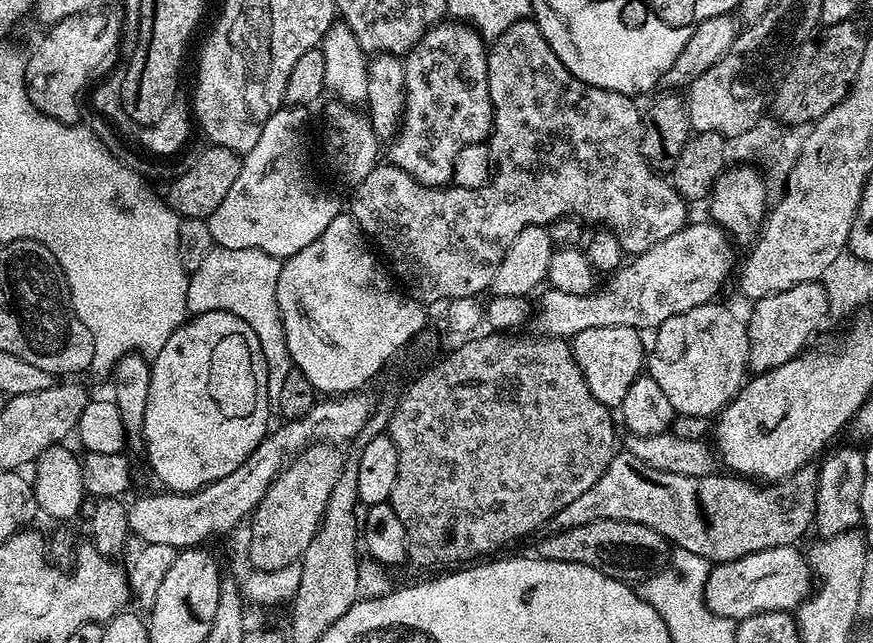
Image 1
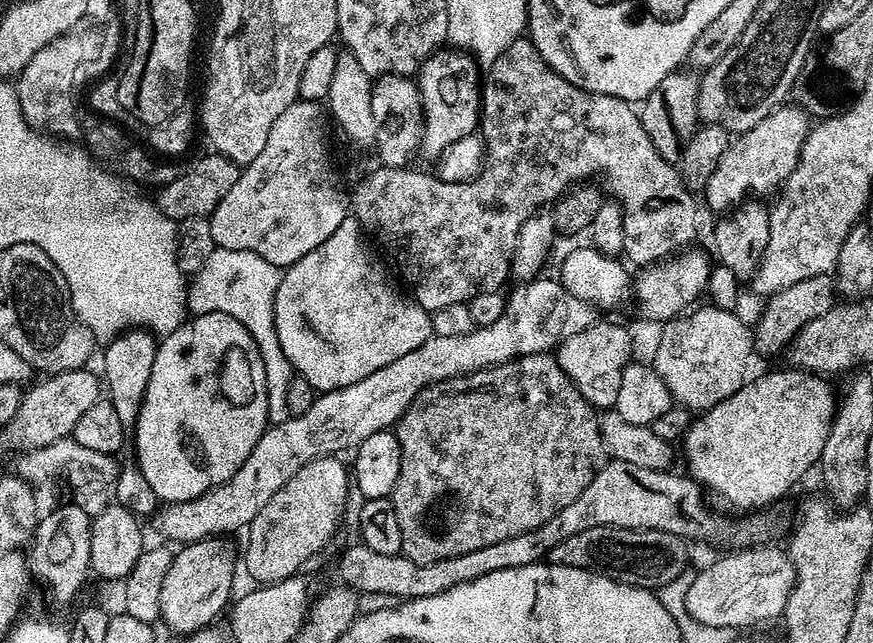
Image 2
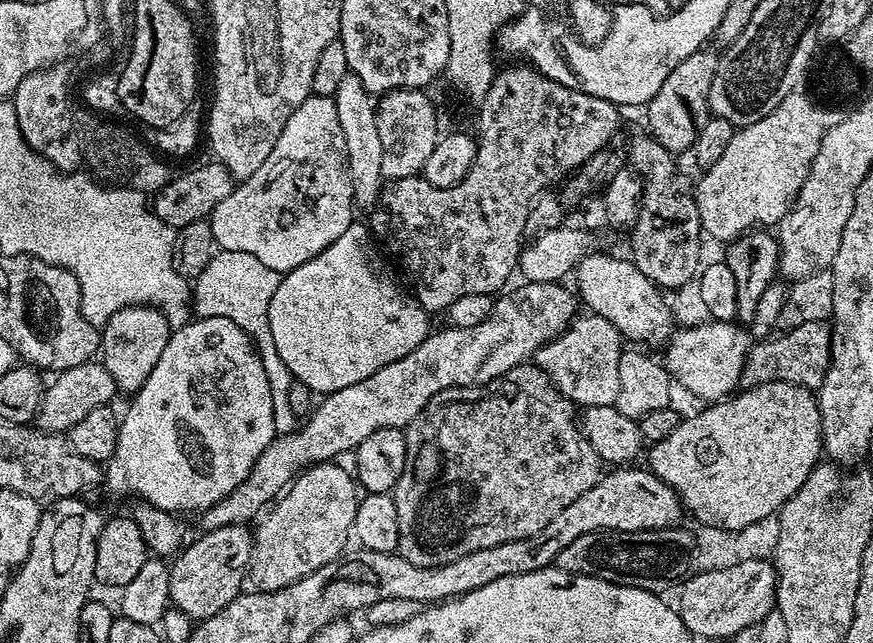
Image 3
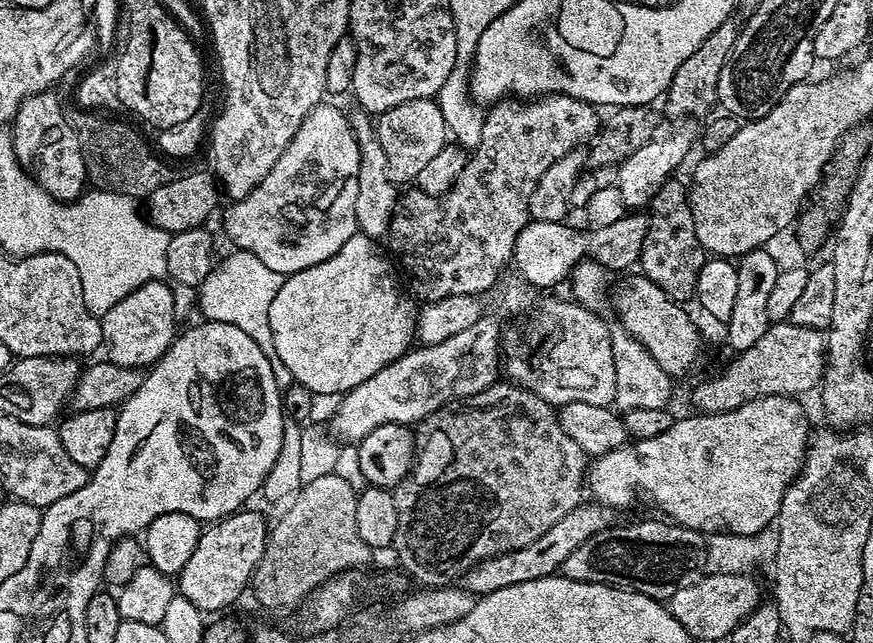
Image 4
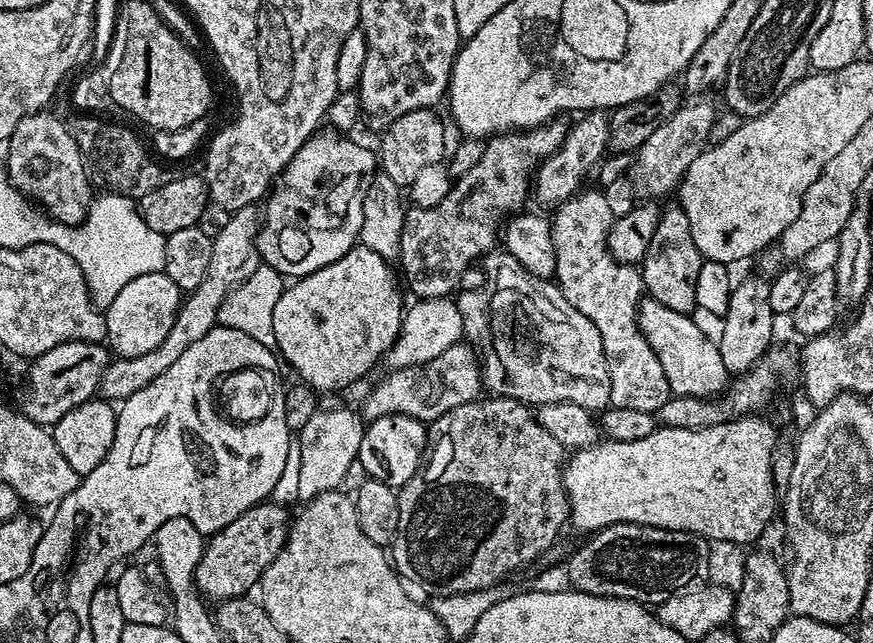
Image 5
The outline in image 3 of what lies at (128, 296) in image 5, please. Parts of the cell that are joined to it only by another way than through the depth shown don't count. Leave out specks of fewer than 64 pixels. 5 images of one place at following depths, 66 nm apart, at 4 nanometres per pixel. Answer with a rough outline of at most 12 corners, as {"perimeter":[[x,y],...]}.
{"perimeter":[[146,304],[118,310],[98,356],[121,393],[158,366],[168,319]]}

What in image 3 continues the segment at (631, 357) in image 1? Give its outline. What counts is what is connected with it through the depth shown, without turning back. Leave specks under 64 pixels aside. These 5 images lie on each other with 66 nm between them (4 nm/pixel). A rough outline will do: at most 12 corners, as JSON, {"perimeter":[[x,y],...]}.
{"perimeter":[[580,314],[534,363],[573,405],[616,403],[622,337]]}

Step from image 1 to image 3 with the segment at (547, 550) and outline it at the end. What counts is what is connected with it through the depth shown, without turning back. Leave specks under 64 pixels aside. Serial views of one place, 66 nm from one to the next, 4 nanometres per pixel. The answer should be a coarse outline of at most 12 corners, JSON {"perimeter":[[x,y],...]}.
{"perimeter":[[684,526],[591,532],[555,567],[657,594],[697,571]]}

